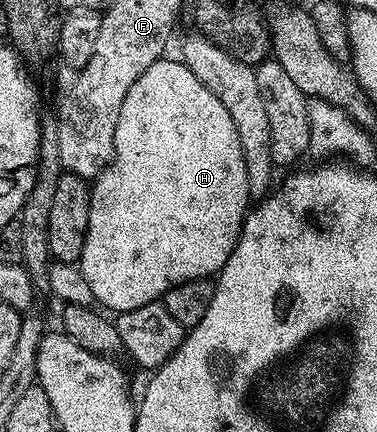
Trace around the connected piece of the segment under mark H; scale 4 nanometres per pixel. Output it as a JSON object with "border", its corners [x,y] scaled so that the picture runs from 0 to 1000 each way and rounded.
{"border":[[[427,137],[408,144],[366,178],[355,197],[345,201],[345,211],[334,213],[334,225],[324,234],[321,266],[313,271],[318,296],[302,303],[297,368],[284,380],[281,396],[265,400],[241,431],[239,507],[207,616],[223,630],[231,653],[239,655],[252,704],[279,718],[300,715],[286,720],[308,729],[355,720],[366,711],[387,711],[401,697],[424,697],[435,681],[496,650],[538,650],[581,634],[586,618],[599,609],[599,600],[610,600],[631,563],[637,528],[647,521],[650,500],[663,481],[653,368],[610,257],[520,181],[515,164],[504,164],[485,139],[464,139]]]}

